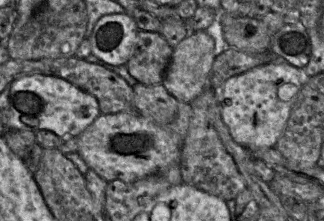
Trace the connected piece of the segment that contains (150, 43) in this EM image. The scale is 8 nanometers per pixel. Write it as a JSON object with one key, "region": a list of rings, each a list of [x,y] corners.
{"region":[[[139,30],[133,52],[126,63],[129,74],[143,85],[160,84],[173,50],[159,32]]]}

